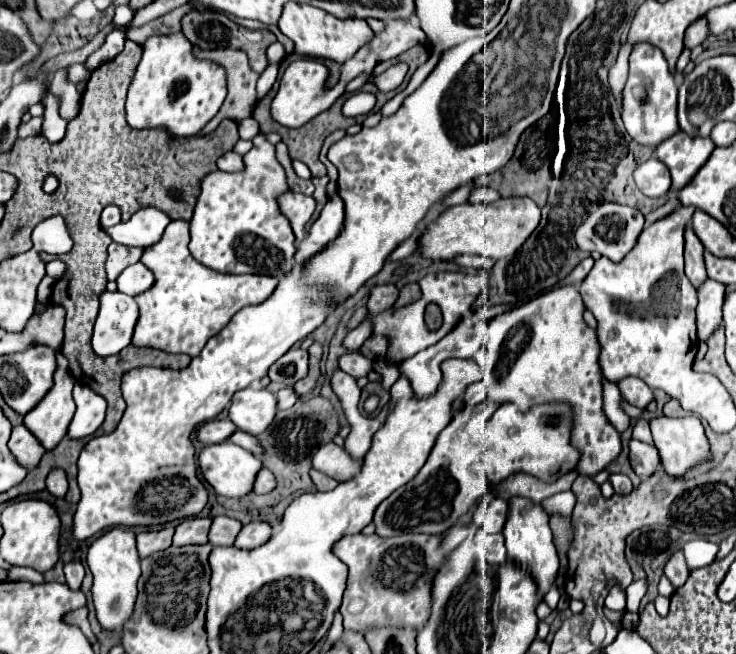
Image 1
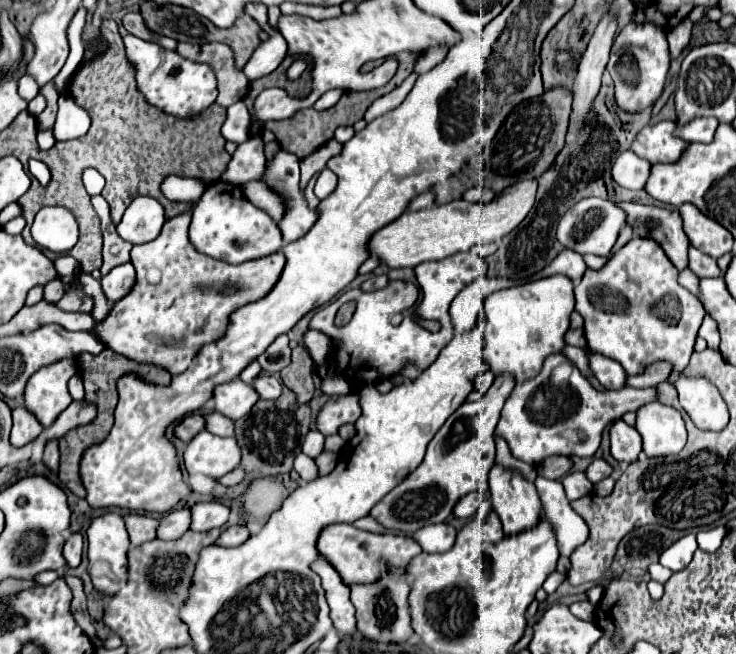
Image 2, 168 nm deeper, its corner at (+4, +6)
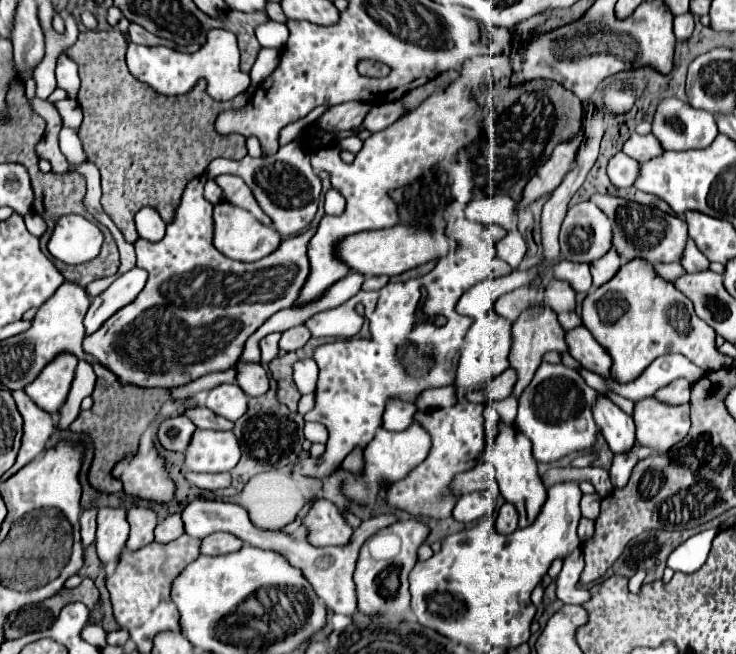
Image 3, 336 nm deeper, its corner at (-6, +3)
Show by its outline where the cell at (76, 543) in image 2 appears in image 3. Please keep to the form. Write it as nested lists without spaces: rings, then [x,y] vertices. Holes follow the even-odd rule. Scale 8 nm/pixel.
[[[86,509],[80,517],[80,527],[82,527],[82,545],[88,547],[94,541],[94,533],[96,533],[96,515],[98,509]]]

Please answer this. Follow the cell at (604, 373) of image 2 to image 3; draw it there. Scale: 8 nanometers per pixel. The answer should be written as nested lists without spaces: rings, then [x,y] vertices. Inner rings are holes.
[[[578,327],[578,329],[570,329],[566,331],[566,345],[568,345],[568,353],[588,371],[594,371],[598,375],[606,375],[610,377],[610,365],[612,359],[608,357],[608,353],[598,345],[598,341],[594,341],[594,337],[590,335],[590,331],[586,327]]]

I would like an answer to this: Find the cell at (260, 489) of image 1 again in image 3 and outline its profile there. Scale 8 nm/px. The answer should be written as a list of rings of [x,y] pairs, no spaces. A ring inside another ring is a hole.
[[[186,471],[186,481],[190,481],[192,485],[200,487],[200,489],[208,489],[208,491],[216,491],[216,489],[224,489],[230,485],[230,475],[228,473],[220,473],[220,475],[198,475],[198,473],[190,473]]]

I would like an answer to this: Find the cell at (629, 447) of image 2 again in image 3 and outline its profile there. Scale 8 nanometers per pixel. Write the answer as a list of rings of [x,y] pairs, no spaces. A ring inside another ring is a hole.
[[[606,395],[594,401],[594,421],[612,453],[626,453],[634,445],[634,421]]]

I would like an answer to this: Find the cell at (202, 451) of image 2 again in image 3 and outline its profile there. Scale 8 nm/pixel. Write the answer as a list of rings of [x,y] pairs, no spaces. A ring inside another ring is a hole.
[[[196,429],[186,449],[184,467],[194,473],[224,473],[240,459],[240,445],[232,431]]]

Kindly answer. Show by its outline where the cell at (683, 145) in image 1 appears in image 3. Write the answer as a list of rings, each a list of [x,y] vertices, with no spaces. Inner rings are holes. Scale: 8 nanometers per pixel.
[[[632,133],[630,139],[624,143],[622,151],[636,159],[638,163],[644,163],[644,161],[650,161],[652,157],[658,157],[662,153],[662,147],[660,143],[656,141],[656,137],[652,135],[638,135],[638,133]]]

